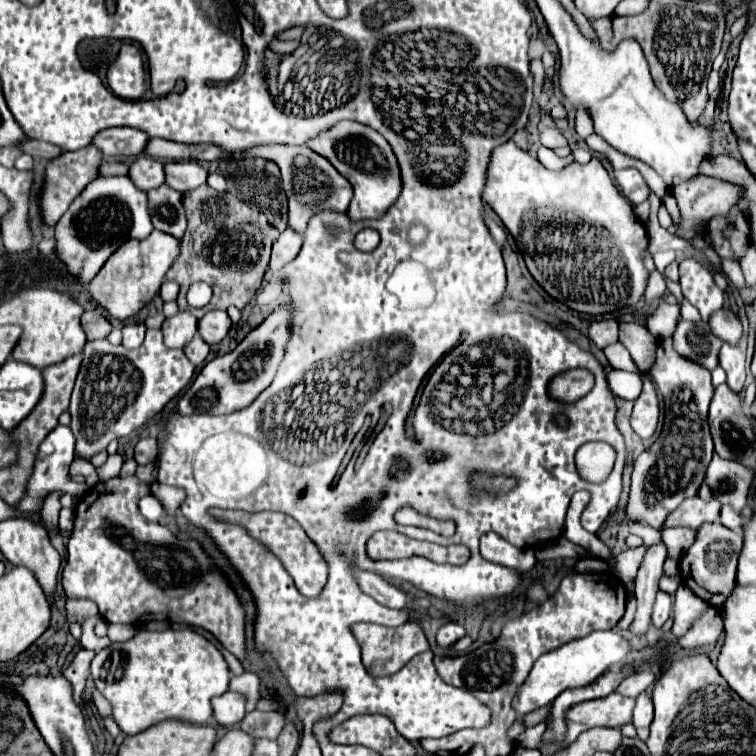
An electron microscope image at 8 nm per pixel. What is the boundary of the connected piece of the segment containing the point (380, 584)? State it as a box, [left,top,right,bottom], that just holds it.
[354,570,406,608]

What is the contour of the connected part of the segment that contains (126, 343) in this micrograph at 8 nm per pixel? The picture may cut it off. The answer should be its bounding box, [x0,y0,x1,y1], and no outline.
[122,322,146,350]

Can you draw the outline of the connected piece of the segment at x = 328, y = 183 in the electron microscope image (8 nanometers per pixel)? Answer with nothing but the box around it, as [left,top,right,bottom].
[242,146,352,234]

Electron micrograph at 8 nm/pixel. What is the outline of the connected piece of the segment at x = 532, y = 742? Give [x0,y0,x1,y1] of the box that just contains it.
[516,722,546,748]

